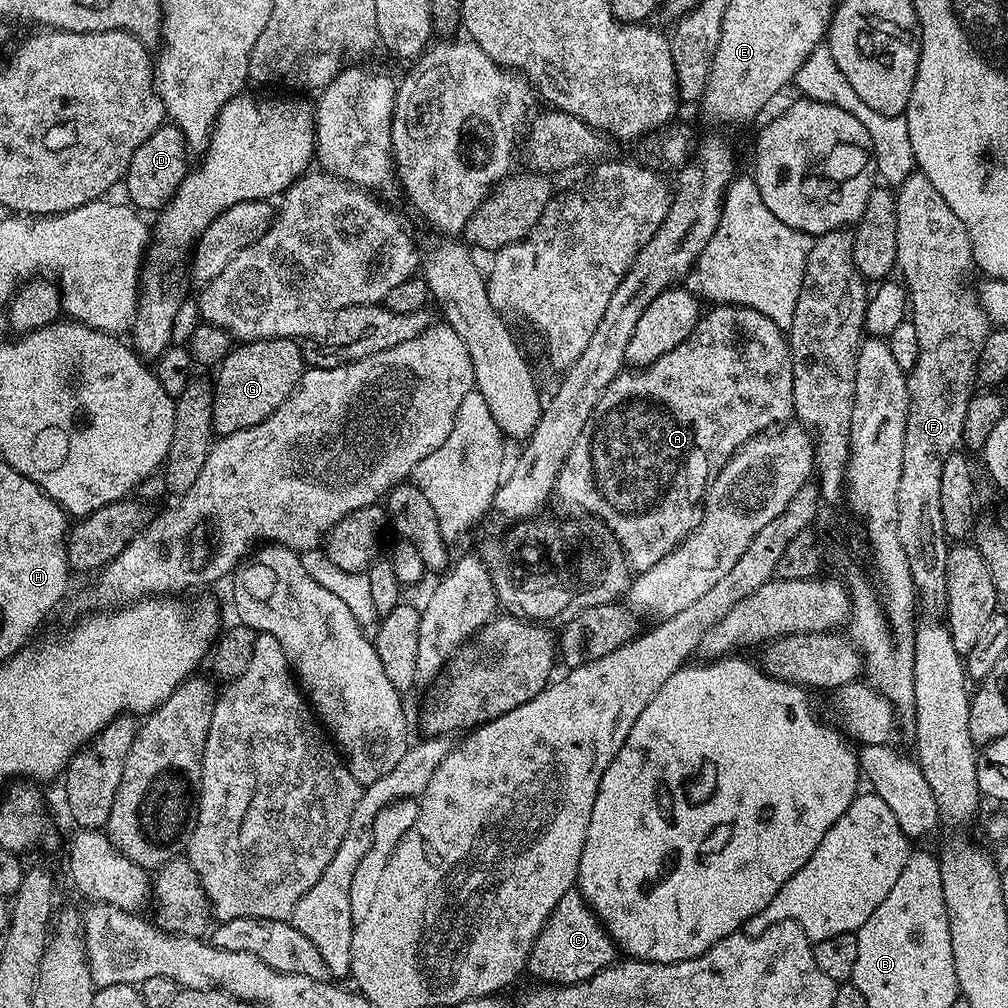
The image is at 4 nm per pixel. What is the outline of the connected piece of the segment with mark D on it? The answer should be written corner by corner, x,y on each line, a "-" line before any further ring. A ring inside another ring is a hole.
165,122
158,130
154,130
154,134
150,134
150,138
146,138
146,142
134,150
134,158
130,158
128,172
122,181
122,188
128,191
127,199
131,207
144,214
156,214
165,208
190,171
188,156
190,157
188,143
184,140
182,130
175,124

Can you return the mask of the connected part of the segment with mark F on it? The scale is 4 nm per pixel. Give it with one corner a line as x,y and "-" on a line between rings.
913,170
906,182
895,189
898,210
898,254
896,268
901,272
902,283
910,293
910,319
918,334
918,362
908,378
908,417
906,442
902,446
902,478
898,482
898,538
910,562
912,587
925,613
940,614
946,608
946,558
950,541
942,526
942,465
949,454
961,447
966,422
966,406
978,380
978,365
984,352
984,343
990,331
988,315
980,308
980,301
964,289
968,275
974,272
972,243
966,226
958,214
946,206
946,198
934,190
930,178

